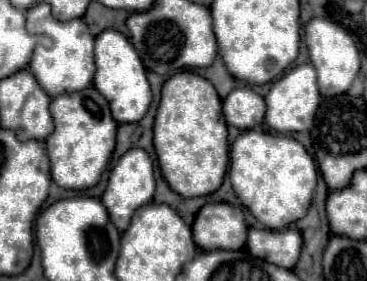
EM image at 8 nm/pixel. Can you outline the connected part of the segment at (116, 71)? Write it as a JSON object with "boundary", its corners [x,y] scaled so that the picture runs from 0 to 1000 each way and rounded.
{"boundary":[[[281,107],[259,135],[259,228],[264,228],[264,256],[253,299],[297,363],[308,420],[324,441],[379,434],[401,406],[417,335],[401,292],[401,249],[384,206],[373,199],[373,185],[362,178],[362,157],[319,107]]]}

